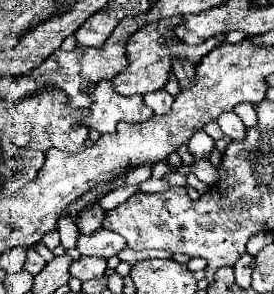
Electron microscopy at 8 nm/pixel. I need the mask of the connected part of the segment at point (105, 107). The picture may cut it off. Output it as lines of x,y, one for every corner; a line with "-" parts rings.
99,81
99,85
95,85
95,91
109,91
109,93
103,95
103,99
99,99
91,107
91,109
95,109
95,113
87,115
83,119
83,125
97,129
99,133
115,131
115,125
119,121
143,123
153,117
153,109
143,103
141,95
131,95
131,97
119,95
113,89
111,81

